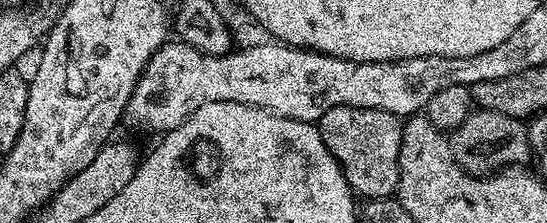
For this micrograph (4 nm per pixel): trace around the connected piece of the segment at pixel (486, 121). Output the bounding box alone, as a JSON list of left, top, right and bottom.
[449,111,531,176]

